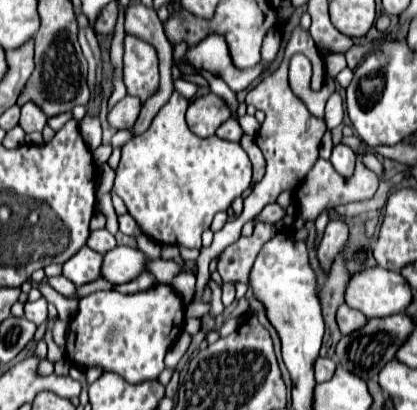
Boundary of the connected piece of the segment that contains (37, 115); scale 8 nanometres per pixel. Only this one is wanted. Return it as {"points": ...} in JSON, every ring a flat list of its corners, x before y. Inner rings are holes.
{"points":[[26,103,22,107,22,115,20,115,20,127,24,129,24,133,42,131,44,125,46,125,46,115,40,113,34,103]]}

